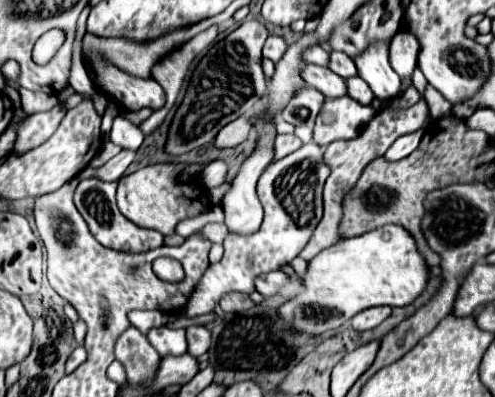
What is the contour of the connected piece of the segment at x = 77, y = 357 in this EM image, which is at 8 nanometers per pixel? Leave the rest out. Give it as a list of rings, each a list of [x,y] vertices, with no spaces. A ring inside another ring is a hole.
[[[77,347],[73,353],[71,353],[71,357],[67,359],[67,365],[65,365],[65,373],[73,373],[83,361],[87,359],[87,353],[85,353],[85,349],[83,347]]]

